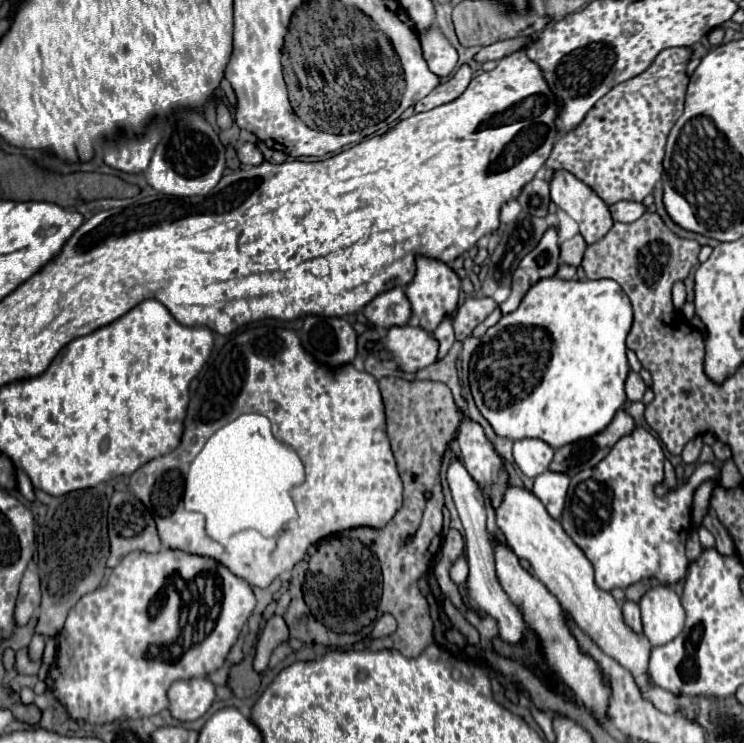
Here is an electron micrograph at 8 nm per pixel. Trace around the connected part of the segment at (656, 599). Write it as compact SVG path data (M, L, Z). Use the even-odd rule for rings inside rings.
M665 585L653 587L643 595L639 605L643 617L643 633L653 647L669 643L683 631L685 611L679 595L673 589Z

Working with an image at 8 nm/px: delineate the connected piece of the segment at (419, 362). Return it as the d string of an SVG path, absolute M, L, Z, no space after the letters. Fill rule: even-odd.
M391 327L387 337L377 345L381 351L389 351L403 371L419 371L437 359L439 343L421 327Z

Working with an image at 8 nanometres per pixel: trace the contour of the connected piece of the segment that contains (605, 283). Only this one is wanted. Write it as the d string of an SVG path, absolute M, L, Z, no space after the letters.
M541 279L525 293L517 311L503 315L497 325L487 329L477 351L471 355L469 385L477 409L499 437L513 441L535 437L553 449L603 431L625 403L623 383L629 373L625 337L631 321L631 303L623 289L611 279Z

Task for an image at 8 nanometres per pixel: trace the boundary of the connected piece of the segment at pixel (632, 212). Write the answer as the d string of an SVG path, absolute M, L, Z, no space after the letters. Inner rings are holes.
M619 201L619 203L611 205L609 209L611 209L613 219L619 223L633 223L647 211L647 207L643 203L635 203L635 201Z

